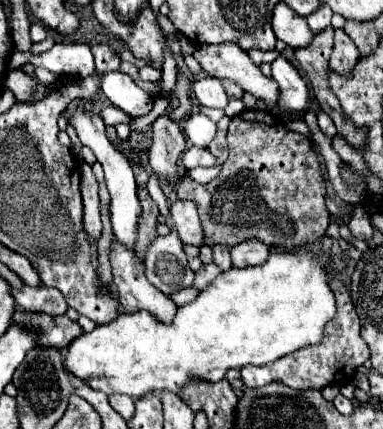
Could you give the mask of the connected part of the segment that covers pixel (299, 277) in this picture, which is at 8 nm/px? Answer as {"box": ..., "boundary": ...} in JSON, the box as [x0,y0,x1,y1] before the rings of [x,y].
{"box":[64,248,336,398],"boundary":[[[304,248],[298,252],[272,252],[262,266],[242,270],[232,268],[218,276],[194,302],[178,308],[170,326],[142,310],[136,314],[120,314],[110,324],[96,326],[92,332],[74,338],[68,346],[64,366],[68,372],[90,384],[90,388],[108,396],[126,394],[130,398],[140,398],[154,390],[178,392],[190,378],[218,382],[230,368],[240,370],[246,364],[264,366],[276,362],[286,354],[322,342],[324,328],[336,314],[336,300],[328,284],[328,274],[330,260],[318,252]]]}

